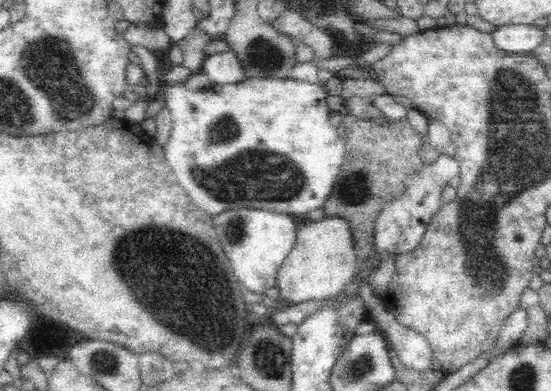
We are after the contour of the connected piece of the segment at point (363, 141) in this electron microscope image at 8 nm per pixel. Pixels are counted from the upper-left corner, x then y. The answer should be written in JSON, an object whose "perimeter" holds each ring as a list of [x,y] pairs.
{"perimeter":[[[351,112],[342,114],[336,131],[346,148],[345,158],[329,194],[323,201],[323,216],[342,218],[349,225],[357,267],[363,269],[367,275],[365,278],[371,289],[371,297],[383,306],[382,294],[373,288],[373,276],[379,265],[374,260],[373,252],[374,216],[377,216],[386,200],[394,197],[402,189],[400,180],[404,174],[421,163],[416,151],[421,135],[415,132],[408,121],[395,122],[393,128],[385,128]]]}

